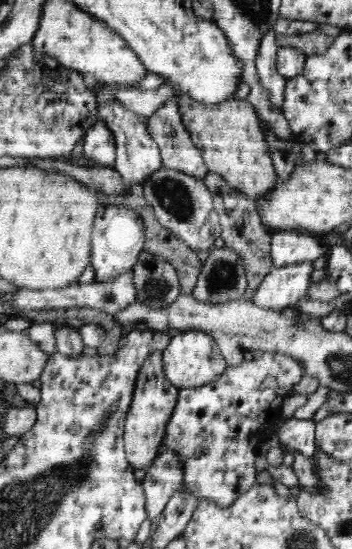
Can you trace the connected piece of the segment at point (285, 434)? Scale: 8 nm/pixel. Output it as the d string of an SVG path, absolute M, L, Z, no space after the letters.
M293 416L280 426L274 427L274 432L278 435L281 445L288 445L297 448L307 459L314 458L316 450L316 425L309 420L297 420Z

